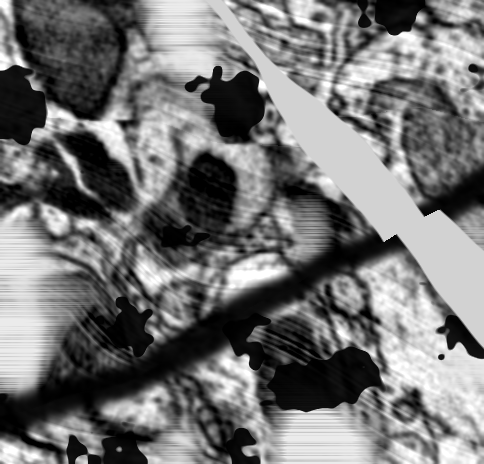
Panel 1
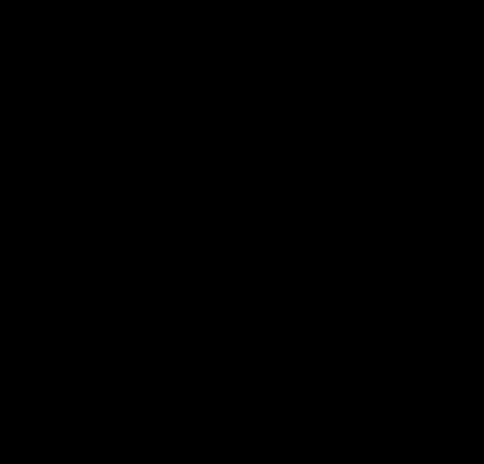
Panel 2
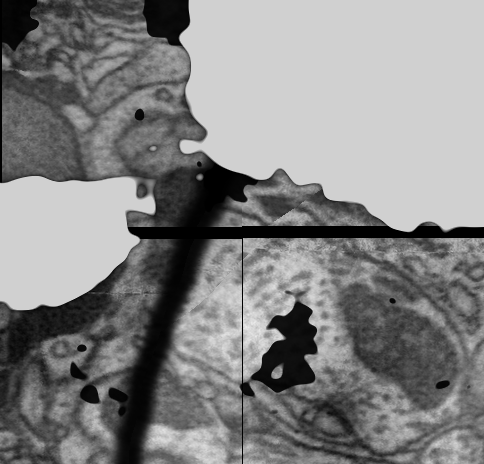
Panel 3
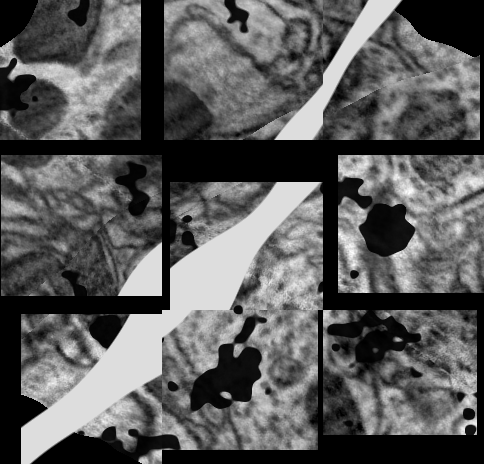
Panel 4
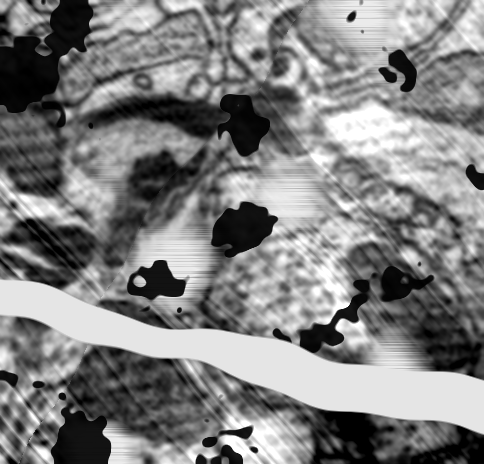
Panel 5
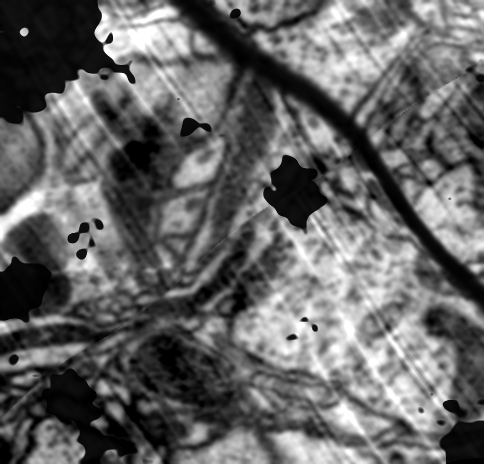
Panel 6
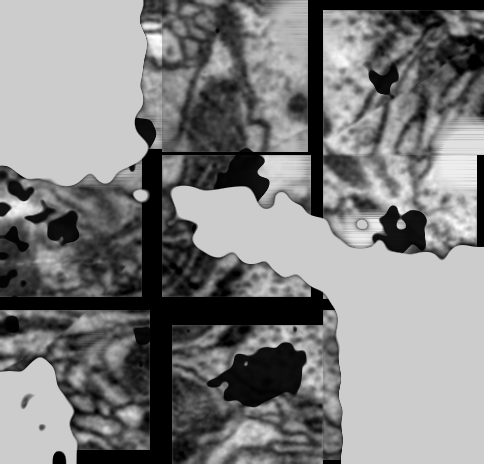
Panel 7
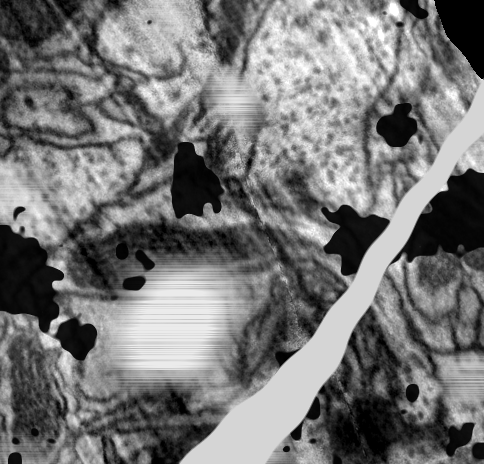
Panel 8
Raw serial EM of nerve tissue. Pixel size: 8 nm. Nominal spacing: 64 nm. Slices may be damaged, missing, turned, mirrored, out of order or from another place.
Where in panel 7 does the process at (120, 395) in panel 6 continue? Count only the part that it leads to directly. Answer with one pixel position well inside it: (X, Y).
(77, 376)

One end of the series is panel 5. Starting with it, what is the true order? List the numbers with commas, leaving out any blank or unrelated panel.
5, 1, 3, 4, 6, 7, 8

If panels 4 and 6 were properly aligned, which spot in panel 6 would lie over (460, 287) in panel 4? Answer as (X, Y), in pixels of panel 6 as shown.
(419, 186)

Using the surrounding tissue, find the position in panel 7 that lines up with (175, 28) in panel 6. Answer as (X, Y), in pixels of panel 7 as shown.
(159, 42)

